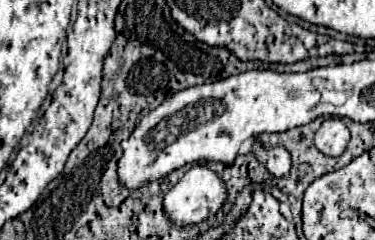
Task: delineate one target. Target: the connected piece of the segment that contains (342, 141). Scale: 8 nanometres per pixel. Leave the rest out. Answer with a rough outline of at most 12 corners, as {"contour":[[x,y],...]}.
{"contour":[[327,118],[315,132],[315,146],[325,156],[341,156],[348,127]]}

